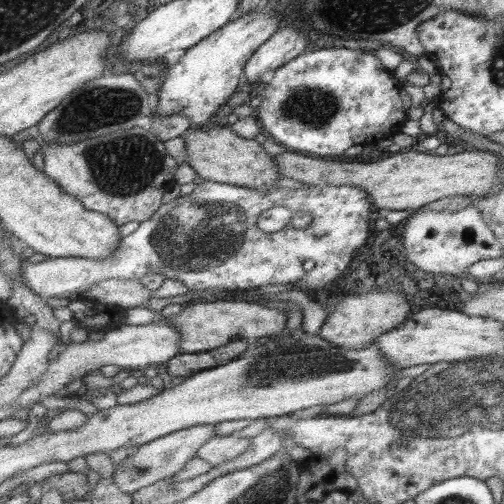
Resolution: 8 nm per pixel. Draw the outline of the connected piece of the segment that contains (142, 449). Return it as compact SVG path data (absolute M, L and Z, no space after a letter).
M212 424L188 426L165 436L147 441L136 447L135 452L127 452L126 457L117 463L113 473L113 484L123 492L132 494L138 488L151 485L162 479L169 479L183 468L187 460L196 454L197 449L215 435Z

